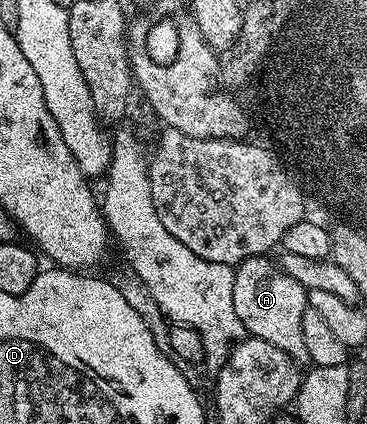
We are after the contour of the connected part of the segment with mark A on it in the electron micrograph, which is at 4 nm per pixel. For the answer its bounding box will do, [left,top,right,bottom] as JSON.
[232,255,308,362]

